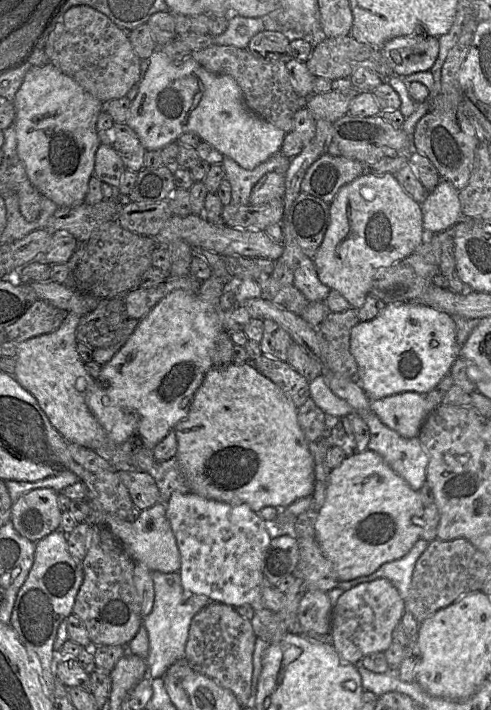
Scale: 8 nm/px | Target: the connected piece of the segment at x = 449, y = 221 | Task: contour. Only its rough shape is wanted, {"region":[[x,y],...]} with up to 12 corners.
{"region":[[441,180],[421,204],[423,229],[444,232],[464,218],[459,191]]}

